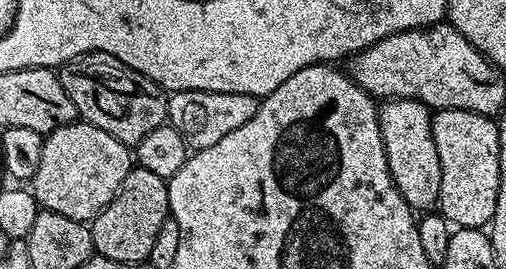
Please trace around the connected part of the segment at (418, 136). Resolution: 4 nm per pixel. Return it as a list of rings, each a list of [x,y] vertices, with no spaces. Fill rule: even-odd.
[[[388,99],[379,107],[379,128],[396,189],[416,212],[427,213],[439,202],[441,161],[433,145],[432,108],[420,99]]]

